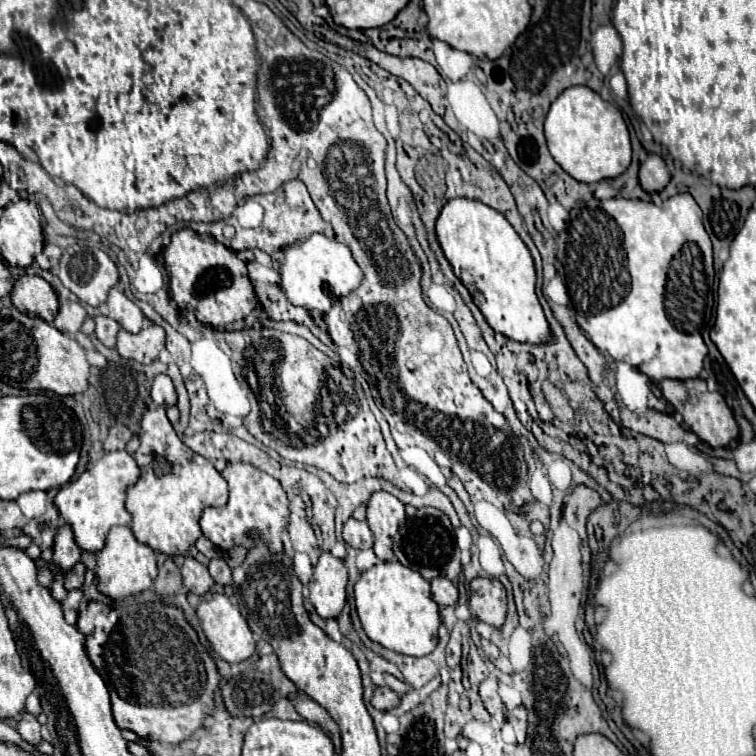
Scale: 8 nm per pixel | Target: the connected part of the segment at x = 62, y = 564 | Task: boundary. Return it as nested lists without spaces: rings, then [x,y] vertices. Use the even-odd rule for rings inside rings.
[[[64,523],[54,541],[54,565],[58,565],[62,571],[68,571],[80,561],[80,553],[82,549],[74,541],[72,527]]]

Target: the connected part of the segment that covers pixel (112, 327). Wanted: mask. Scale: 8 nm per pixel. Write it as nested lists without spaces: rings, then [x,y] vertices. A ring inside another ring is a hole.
[[[104,315],[94,317],[94,321],[96,321],[96,335],[98,335],[98,339],[100,339],[106,347],[114,347],[120,325],[118,325],[114,319],[104,317]]]

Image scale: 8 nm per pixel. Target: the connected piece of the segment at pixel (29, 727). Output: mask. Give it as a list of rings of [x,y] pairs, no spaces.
[[[22,711],[20,713],[20,721],[18,721],[18,727],[16,727],[16,731],[22,735],[22,739],[24,741],[28,741],[30,745],[36,745],[36,743],[40,743],[40,723],[36,721],[36,717],[32,715],[32,713],[28,713],[28,711]]]

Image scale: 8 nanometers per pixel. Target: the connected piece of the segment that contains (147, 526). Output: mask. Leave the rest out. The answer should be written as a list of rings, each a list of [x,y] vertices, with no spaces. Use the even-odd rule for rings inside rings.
[[[164,407],[146,409],[142,417],[140,449],[134,459],[140,467],[138,481],[128,487],[126,509],[132,513],[132,531],[138,541],[166,555],[184,553],[200,535],[198,515],[202,507],[222,507],[228,499],[228,485],[216,467],[186,447],[166,417]]]

